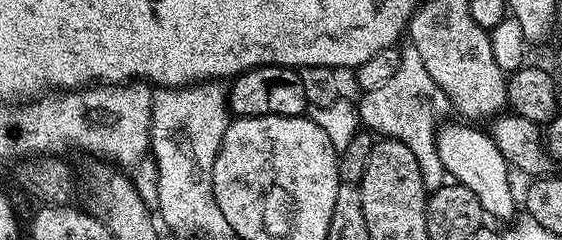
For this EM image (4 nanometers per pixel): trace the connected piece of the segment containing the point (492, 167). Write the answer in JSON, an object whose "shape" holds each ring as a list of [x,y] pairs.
{"shape":[[[449,121],[438,130],[437,148],[439,157],[443,160],[446,176],[452,177],[456,182],[462,183],[475,197],[479,197],[479,205],[490,216],[497,219],[514,218],[513,191],[509,188],[509,175],[511,168],[503,153],[497,151],[492,138],[481,131],[476,131],[476,126],[465,121]]]}

